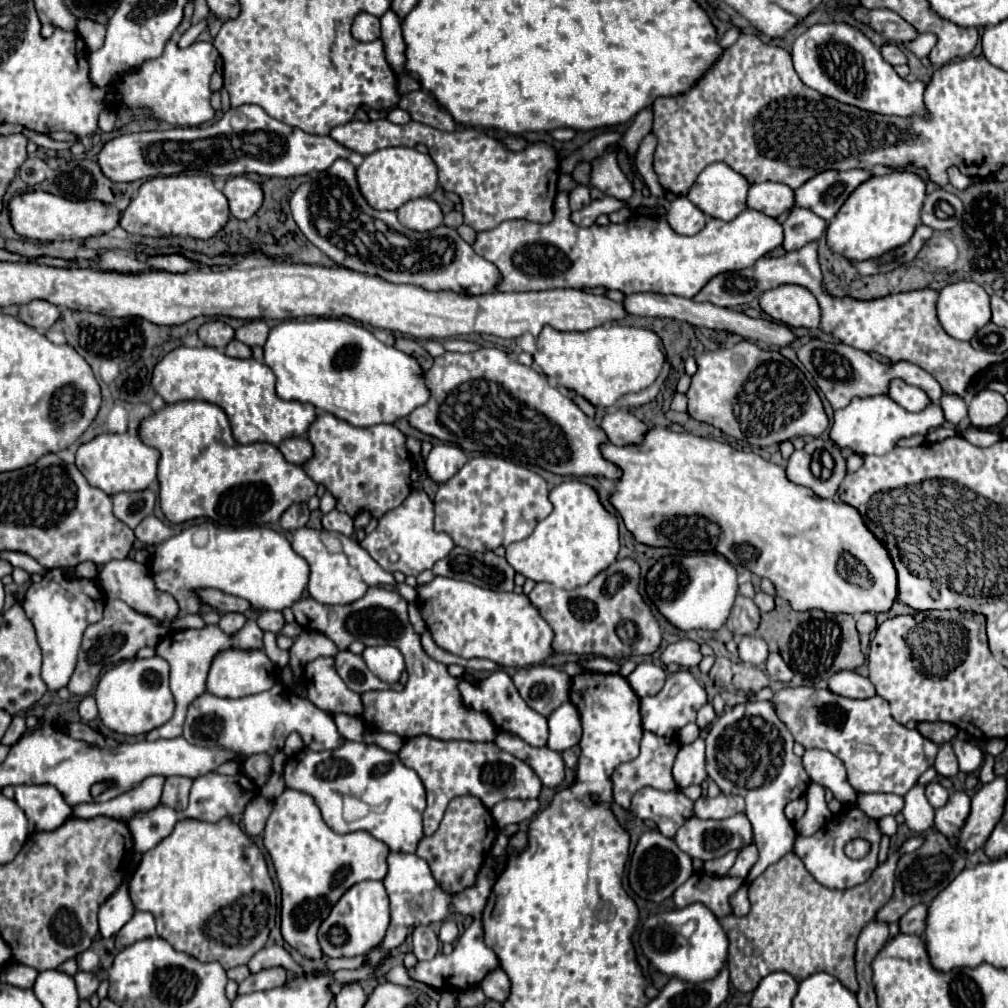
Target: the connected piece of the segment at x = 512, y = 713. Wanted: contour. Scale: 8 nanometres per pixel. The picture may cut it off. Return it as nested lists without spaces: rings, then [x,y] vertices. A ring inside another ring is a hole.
[[[498,670],[494,672],[492,676],[488,676],[486,680],[480,680],[476,686],[472,684],[462,684],[462,698],[468,706],[476,708],[476,710],[482,710],[486,712],[494,726],[498,730],[508,730],[516,736],[520,736],[524,742],[528,742],[530,746],[546,746],[546,740],[548,740],[548,722],[542,714],[534,712],[518,694],[516,686],[512,684],[512,678],[504,672],[504,670]]]

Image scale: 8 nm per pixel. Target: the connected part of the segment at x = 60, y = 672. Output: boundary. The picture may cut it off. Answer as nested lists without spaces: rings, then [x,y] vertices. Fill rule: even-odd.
[[[82,562],[76,566],[76,576],[70,578],[62,570],[54,568],[50,570],[40,584],[32,584],[26,590],[26,596],[22,600],[22,608],[30,622],[36,628],[36,638],[42,648],[42,680],[46,682],[48,690],[60,690],[68,684],[74,668],[76,668],[76,656],[80,650],[80,640],[88,624],[94,624],[102,618],[104,610],[104,598],[102,594],[98,598],[92,598],[96,592],[96,584],[92,584],[96,578],[96,566],[92,562]]]

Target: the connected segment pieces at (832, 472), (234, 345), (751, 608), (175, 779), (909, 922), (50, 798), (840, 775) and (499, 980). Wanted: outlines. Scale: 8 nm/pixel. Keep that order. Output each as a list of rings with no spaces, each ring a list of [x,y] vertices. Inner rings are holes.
[[[810,440],[802,450],[794,450],[786,464],[786,476],[798,486],[810,488],[820,498],[834,498],[846,476],[846,460],[830,440]]]
[[[232,340],[228,346],[226,346],[226,354],[232,356],[232,358],[250,358],[252,352],[250,352],[250,346],[238,342],[238,340]]]
[[[736,596],[730,618],[726,620],[726,628],[734,636],[746,636],[746,634],[754,634],[758,624],[760,624],[760,610],[754,604],[754,600],[746,596]]]
[[[170,776],[164,782],[164,790],[162,790],[162,804],[174,810],[182,810],[188,804],[188,792],[190,792],[192,780],[184,778],[184,776]]]
[[[918,904],[910,908],[902,918],[900,918],[900,930],[904,934],[918,934],[922,936],[926,930],[926,912],[928,904]]]
[[[7,786],[1,791],[6,797],[16,800],[16,804],[26,812],[28,830],[32,834],[56,830],[72,816],[72,808],[54,786]]]
[[[810,748],[802,756],[802,764],[804,764],[804,770],[808,772],[810,780],[832,790],[832,794],[838,802],[842,802],[844,806],[852,806],[856,802],[856,792],[848,784],[846,768],[844,768],[842,760],[836,758],[832,752],[820,750],[820,748]]]
[[[498,968],[486,976],[480,988],[488,999],[506,1002],[506,996],[510,994],[510,978],[506,976],[506,972],[502,972],[502,968]]]

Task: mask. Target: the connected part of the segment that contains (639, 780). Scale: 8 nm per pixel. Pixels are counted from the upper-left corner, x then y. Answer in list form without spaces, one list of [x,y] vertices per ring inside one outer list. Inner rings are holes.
[[[644,732],[642,742],[640,742],[640,754],[638,754],[638,758],[620,764],[612,772],[612,776],[610,776],[614,802],[618,806],[622,806],[622,808],[630,808],[632,796],[640,788],[646,788],[646,786],[652,786],[656,790],[676,790],[676,784],[674,784],[674,778],[672,778],[670,770],[674,766],[678,750],[680,750],[680,744],[678,744],[676,738],[662,738],[662,736],[654,736],[652,732]]]

